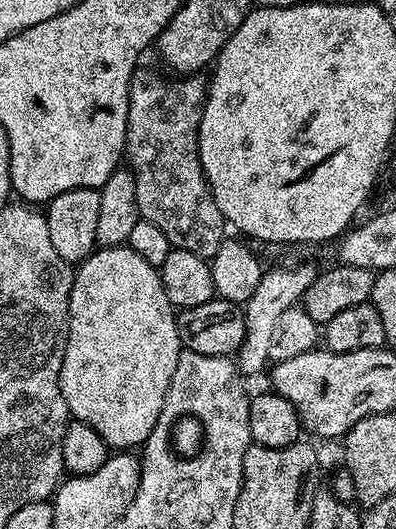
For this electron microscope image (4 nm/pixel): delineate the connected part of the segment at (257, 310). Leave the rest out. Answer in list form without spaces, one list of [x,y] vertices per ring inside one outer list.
[[[305,265],[302,269],[269,269],[266,268],[259,279],[259,287],[255,287],[255,295],[245,302],[245,338],[241,348],[235,354],[235,364],[242,374],[257,373],[264,365],[270,364],[271,334],[275,331],[275,323],[283,311],[294,308],[304,298],[307,287],[311,287],[315,269]]]

